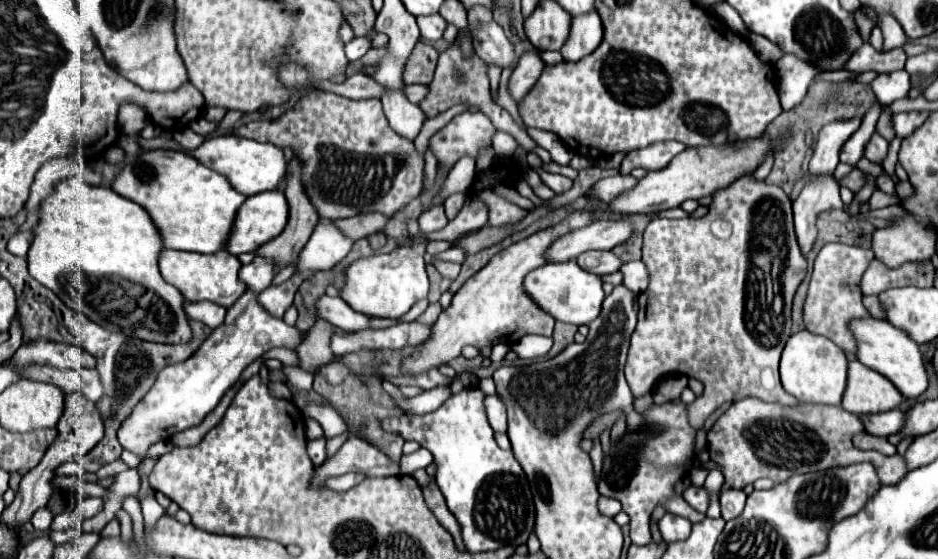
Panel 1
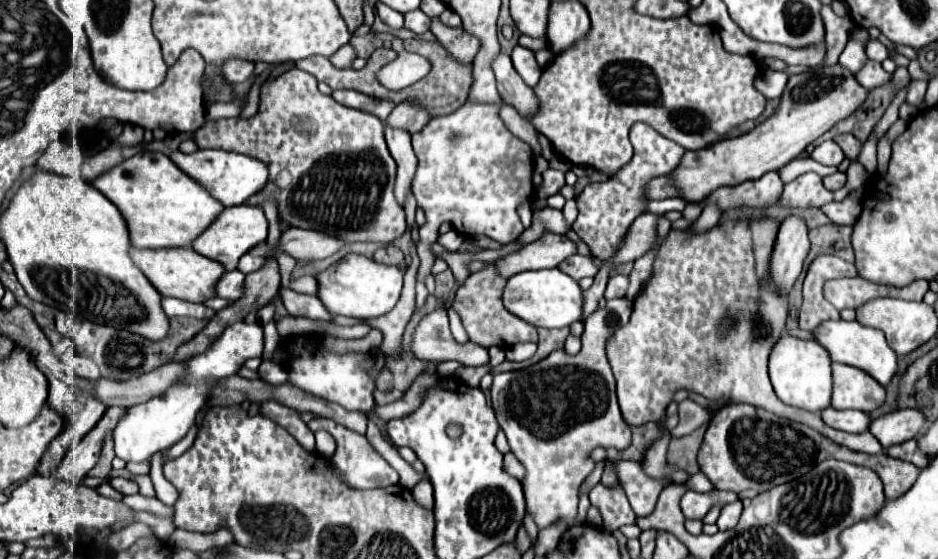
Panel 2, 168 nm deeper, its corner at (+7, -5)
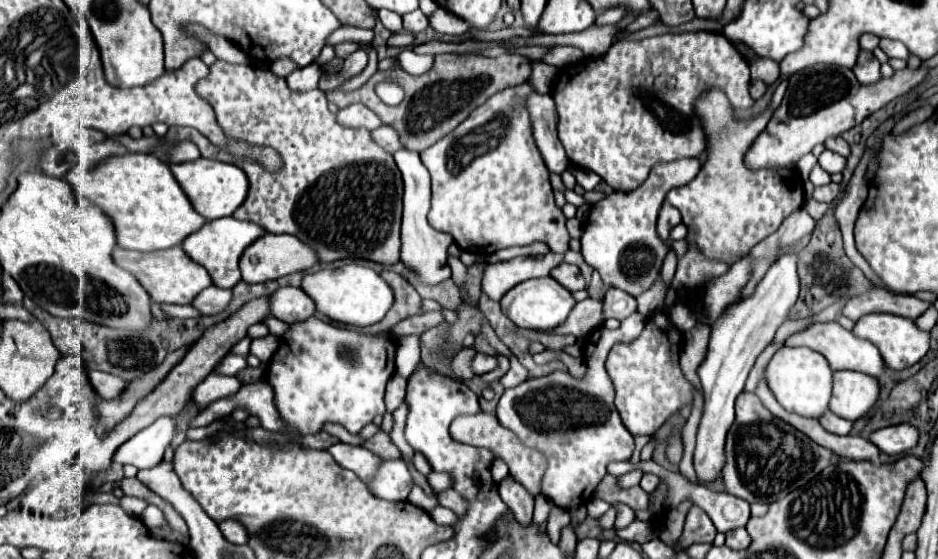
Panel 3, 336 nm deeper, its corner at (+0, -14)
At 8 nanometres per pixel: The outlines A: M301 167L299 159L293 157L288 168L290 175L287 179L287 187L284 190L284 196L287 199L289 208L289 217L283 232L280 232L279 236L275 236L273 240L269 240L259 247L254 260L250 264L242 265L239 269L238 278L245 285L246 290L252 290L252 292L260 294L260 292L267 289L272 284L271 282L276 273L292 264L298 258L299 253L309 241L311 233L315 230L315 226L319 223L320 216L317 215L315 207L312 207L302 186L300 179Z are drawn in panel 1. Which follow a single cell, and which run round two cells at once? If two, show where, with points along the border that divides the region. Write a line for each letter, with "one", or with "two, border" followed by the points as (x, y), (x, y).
A: two, border (257, 255), (270, 260), (276, 272)

